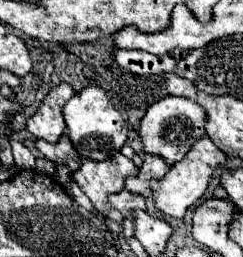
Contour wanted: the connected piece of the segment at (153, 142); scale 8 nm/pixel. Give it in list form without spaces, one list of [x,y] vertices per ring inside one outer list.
[[[165,97],[161,101],[155,101],[145,117],[139,121],[139,137],[143,143],[143,151],[149,155],[159,155],[167,163],[181,161],[187,151],[195,145],[197,139],[205,135],[205,111],[185,97]]]

